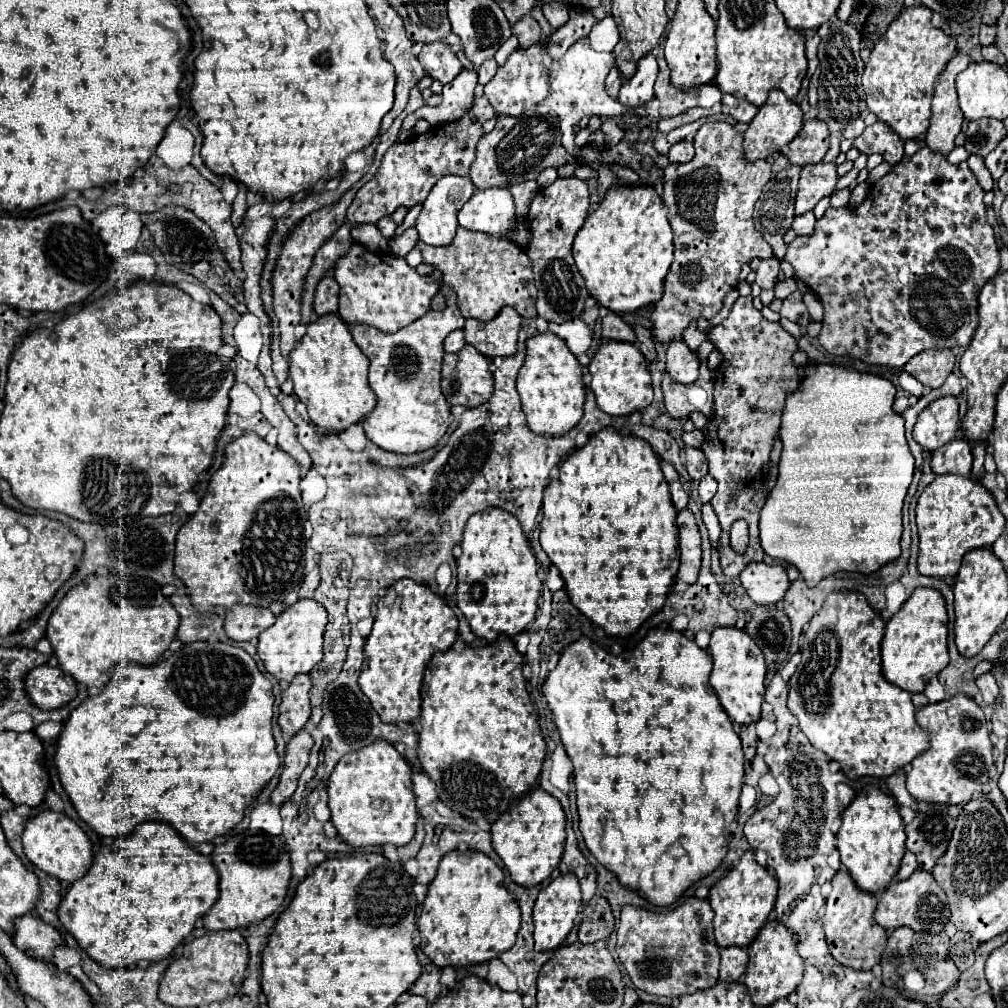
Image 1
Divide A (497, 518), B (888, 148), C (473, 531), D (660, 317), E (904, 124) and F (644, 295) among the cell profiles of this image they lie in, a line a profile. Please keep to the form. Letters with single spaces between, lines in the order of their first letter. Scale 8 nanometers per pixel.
A C
B
D
E
F

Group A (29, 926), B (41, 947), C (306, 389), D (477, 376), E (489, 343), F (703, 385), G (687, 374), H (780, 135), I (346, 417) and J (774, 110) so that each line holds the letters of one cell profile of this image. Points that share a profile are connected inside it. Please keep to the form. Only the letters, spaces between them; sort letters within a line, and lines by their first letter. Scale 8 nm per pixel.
A B
C I
D
E
F
G
H J

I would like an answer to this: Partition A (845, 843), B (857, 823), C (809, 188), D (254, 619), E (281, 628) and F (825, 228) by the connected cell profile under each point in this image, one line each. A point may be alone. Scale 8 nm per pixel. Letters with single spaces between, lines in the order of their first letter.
A B
C
D
E
F

